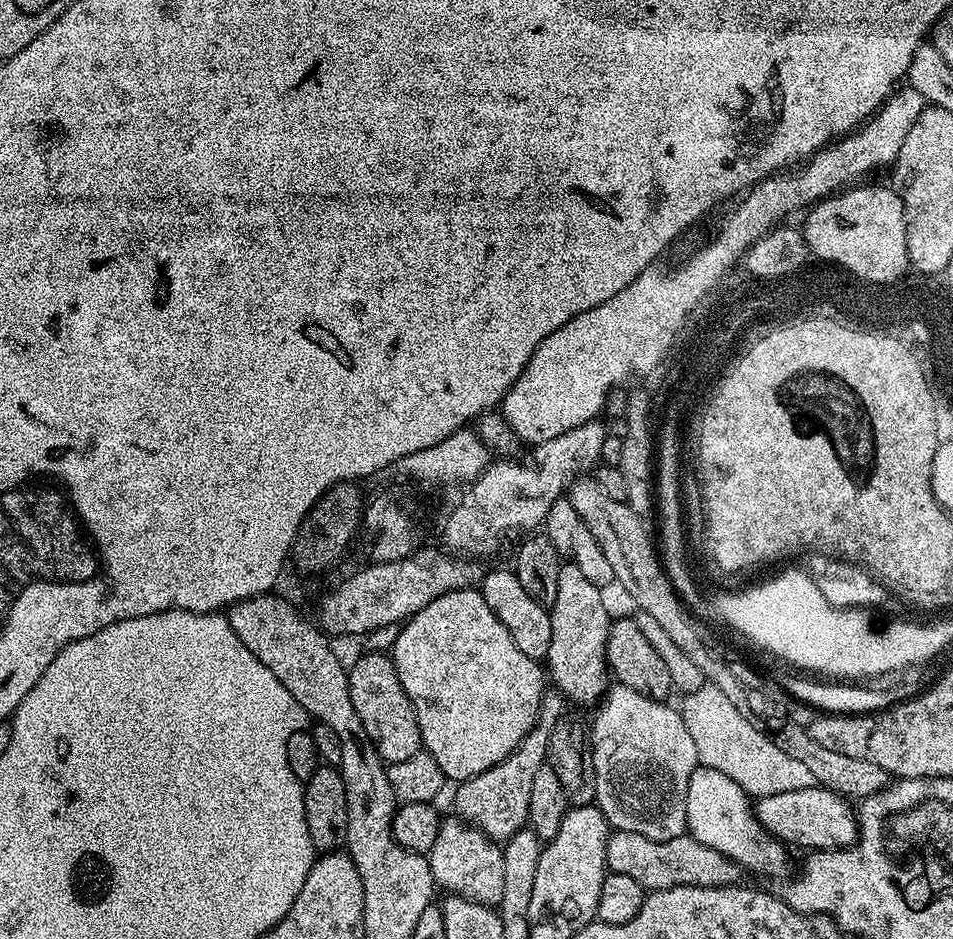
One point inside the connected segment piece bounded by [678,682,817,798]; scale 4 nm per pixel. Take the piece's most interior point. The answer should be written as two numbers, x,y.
724,739

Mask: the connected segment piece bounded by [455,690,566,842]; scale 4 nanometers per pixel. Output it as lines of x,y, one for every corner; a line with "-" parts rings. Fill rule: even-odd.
555,690
545,691
540,699
540,713
536,716
536,724
518,742
518,746
502,762
490,766
482,774
469,780
459,781
456,788
455,815
470,824
480,832
485,832
492,840
503,842
518,834
520,828
528,824
528,811
530,810
530,789
534,787
534,778
538,770
548,759
550,746
550,730
554,730
554,722
565,715
566,697

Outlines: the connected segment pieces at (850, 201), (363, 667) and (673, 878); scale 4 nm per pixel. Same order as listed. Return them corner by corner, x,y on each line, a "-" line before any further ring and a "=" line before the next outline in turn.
863,184
845,187
811,205
802,223
804,241
811,242
821,256
835,257
863,276
888,283
899,281
899,276
910,268
902,198
891,186
=
368,652
365,656
358,657
348,668
348,685
350,702
354,702
358,718
362,718
362,727
366,734
370,734
370,742
374,742
378,754
385,762
402,762
421,752
416,711
398,678
396,667
392,665
391,655
=
616,830
609,835
606,858
608,872
626,874
648,892
690,884
726,886
737,883
742,875
739,864
718,854
718,850
710,850
710,846
702,846
702,842
687,834
670,838
666,842
654,842
650,838
642,838
642,834

